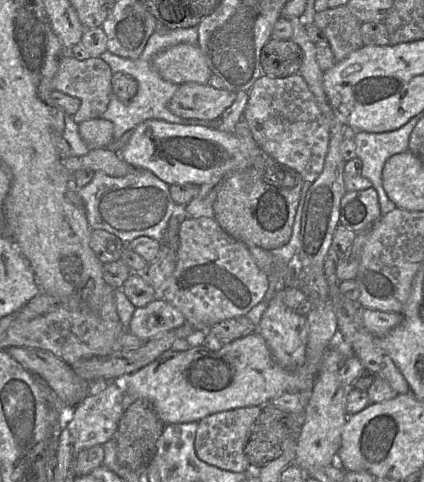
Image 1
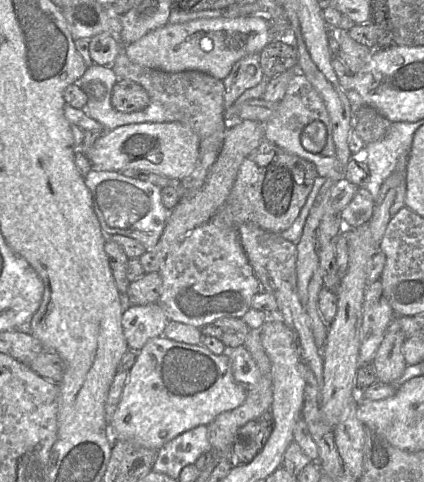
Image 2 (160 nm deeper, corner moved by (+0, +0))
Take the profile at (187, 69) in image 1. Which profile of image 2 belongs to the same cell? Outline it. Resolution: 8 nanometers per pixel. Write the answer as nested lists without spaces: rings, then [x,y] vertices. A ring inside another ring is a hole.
[[[221,16],[178,24],[167,23],[124,47],[127,57],[144,67],[171,73],[195,70],[224,80],[238,60],[260,53],[273,41],[271,26],[266,18]]]

